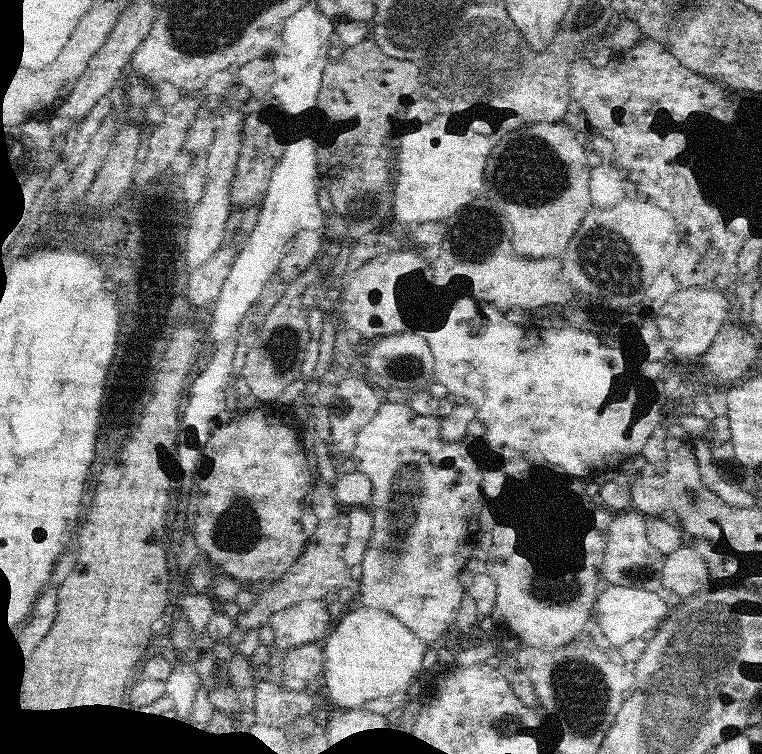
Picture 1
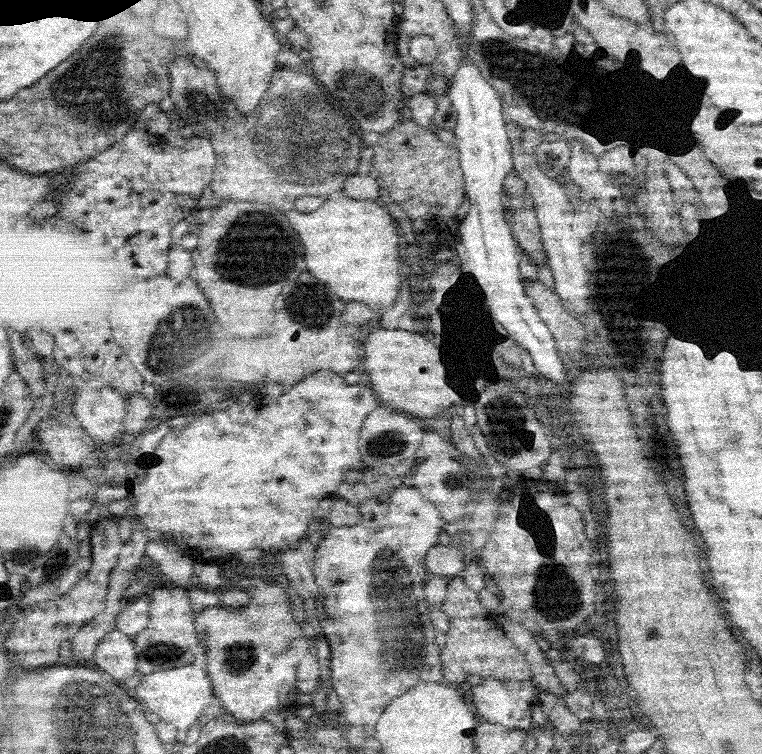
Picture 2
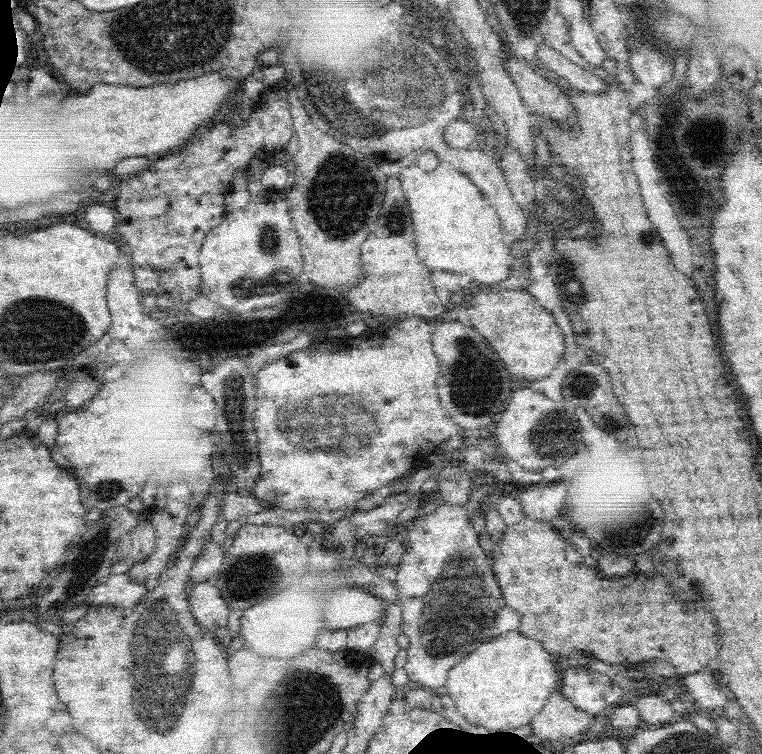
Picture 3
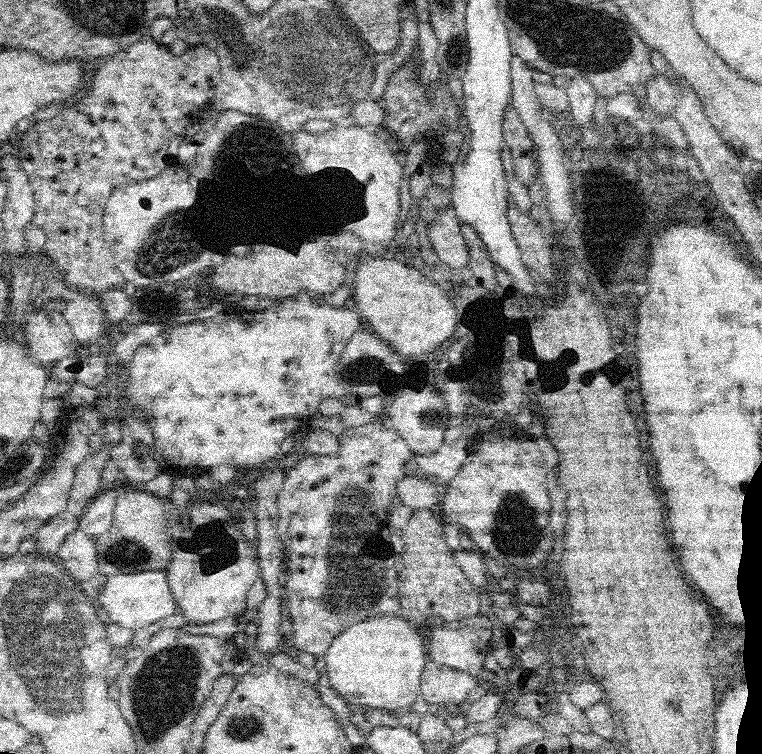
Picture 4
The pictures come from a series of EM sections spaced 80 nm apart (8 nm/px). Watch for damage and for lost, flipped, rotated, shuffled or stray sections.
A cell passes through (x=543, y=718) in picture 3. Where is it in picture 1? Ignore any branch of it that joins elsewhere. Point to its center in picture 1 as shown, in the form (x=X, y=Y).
(x=304, y=661)

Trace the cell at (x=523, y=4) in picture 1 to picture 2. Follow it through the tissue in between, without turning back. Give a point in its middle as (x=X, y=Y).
(x=226, y=29)

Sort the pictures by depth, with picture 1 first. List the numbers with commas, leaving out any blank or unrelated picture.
1, 2, 4, 3

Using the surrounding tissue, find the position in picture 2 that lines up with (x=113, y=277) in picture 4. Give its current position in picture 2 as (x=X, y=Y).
(x=128, y=375)

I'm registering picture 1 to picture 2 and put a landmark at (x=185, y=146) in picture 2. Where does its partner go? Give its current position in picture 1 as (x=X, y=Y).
(x=597, y=66)

